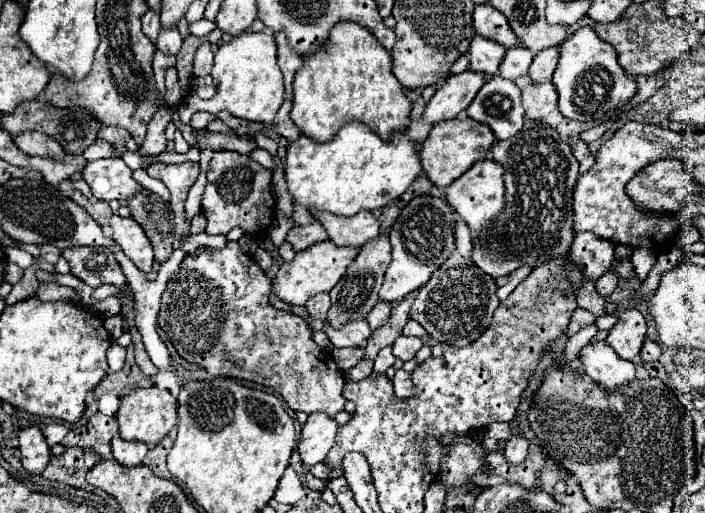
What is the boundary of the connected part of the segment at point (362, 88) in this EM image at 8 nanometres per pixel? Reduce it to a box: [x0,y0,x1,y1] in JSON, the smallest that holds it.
[291,22,411,142]

